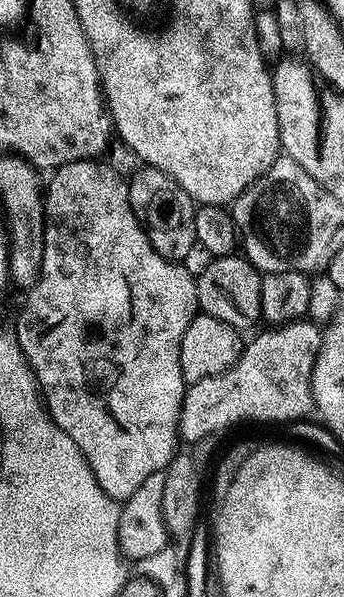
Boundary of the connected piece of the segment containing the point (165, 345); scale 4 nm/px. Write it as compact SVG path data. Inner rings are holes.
M91 160L64 164L49 175L50 183L47 186L45 183L42 203L42 261L32 282L34 287L26 298L26 307L18 318L16 341L34 370L40 397L51 420L64 432L68 432L72 440L76 440L76 448L84 452L84 460L88 460L100 488L104 488L104 492L108 492L108 496L116 500L125 500L132 496L132 492L136 492L136 488L140 488L140 484L144 484L144 480L148 480L148 476L163 473L179 449L178 417L188 385L180 372L180 340L184 340L188 324L192 324L195 314L199 313L198 284L195 275L189 274L183 263L169 262L164 256L160 256L160 252L156 252L156 248L152 248L146 227L136 213L136 207L130 202L127 179L121 178L112 167L105 166L104 163L102 160Z

